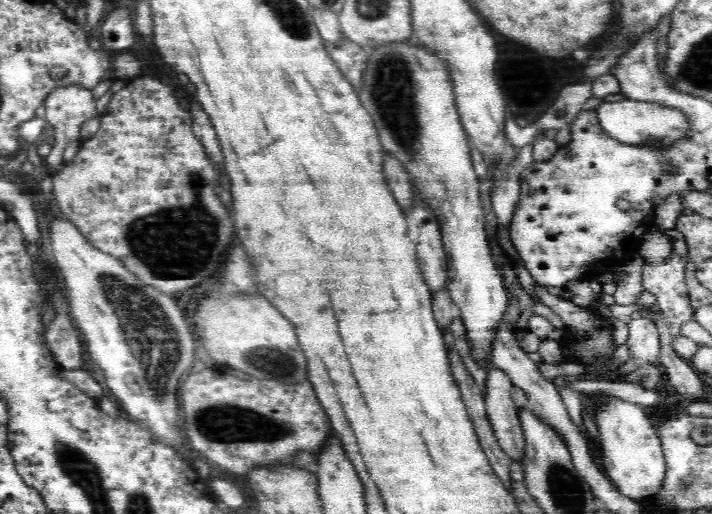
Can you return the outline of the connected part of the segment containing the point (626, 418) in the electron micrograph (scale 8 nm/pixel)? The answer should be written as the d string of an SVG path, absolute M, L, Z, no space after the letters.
M620 400L619 403L608 404L598 416L601 450L597 458L602 461L600 469L619 489L620 494L630 498L658 494L664 488L667 476L663 445L657 430L642 409L640 405Z

